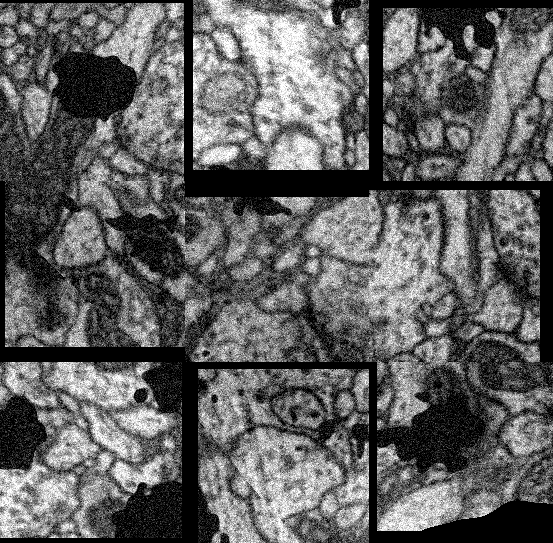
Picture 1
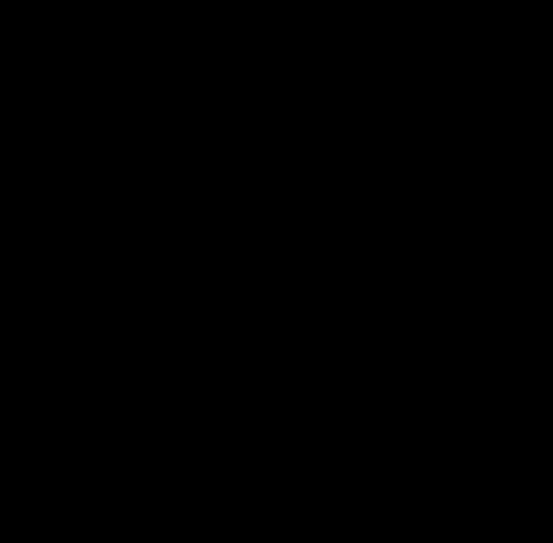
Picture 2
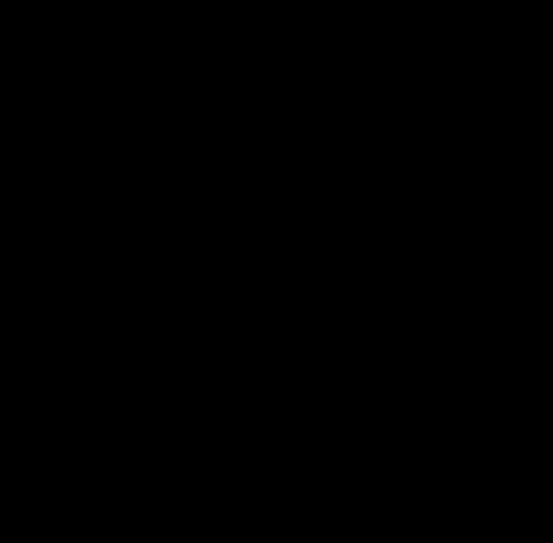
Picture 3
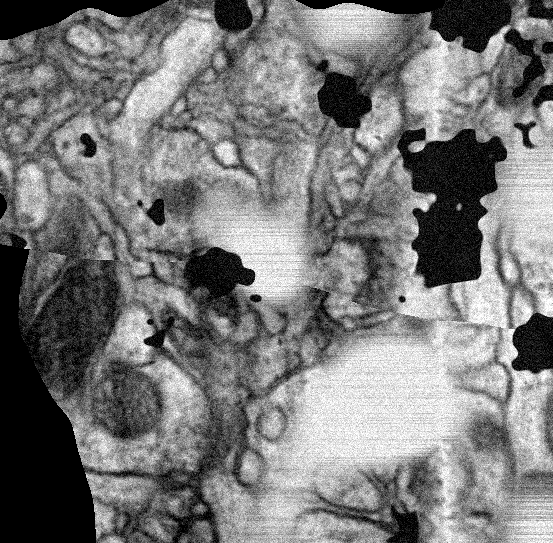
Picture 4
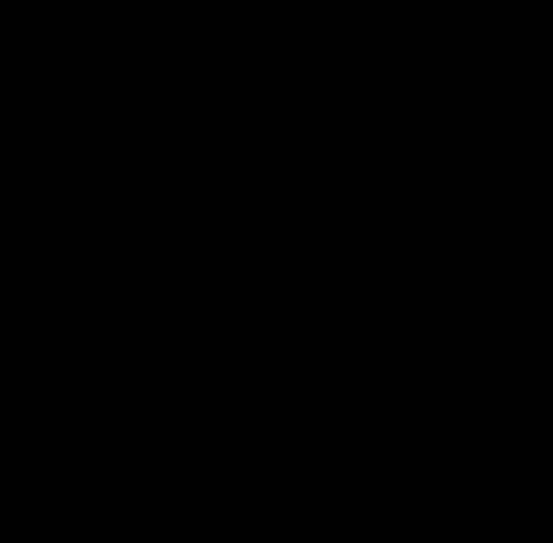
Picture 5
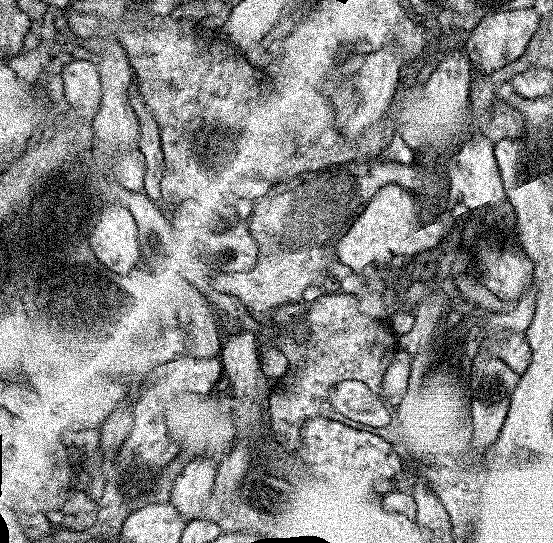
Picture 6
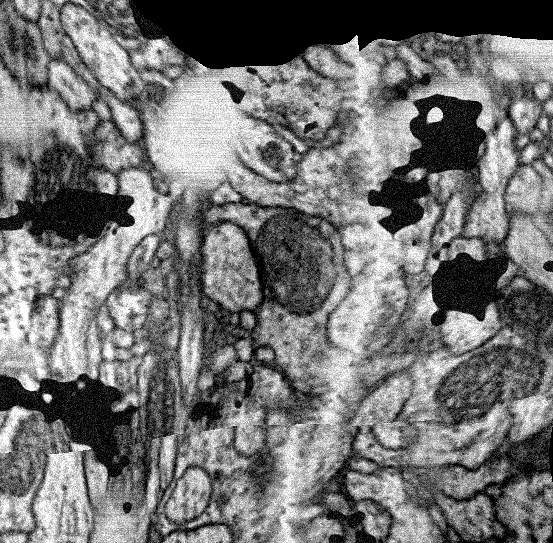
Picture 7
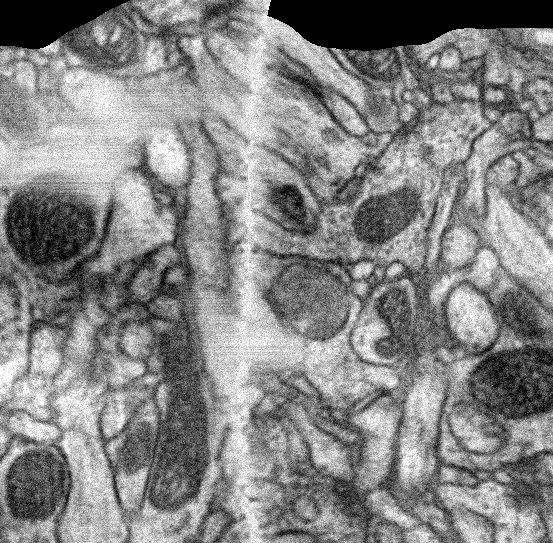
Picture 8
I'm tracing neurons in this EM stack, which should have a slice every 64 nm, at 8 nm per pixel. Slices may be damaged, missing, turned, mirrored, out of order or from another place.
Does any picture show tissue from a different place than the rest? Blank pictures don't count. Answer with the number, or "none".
none

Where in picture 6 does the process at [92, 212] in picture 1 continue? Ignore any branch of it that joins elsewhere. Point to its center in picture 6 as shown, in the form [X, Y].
[116, 244]

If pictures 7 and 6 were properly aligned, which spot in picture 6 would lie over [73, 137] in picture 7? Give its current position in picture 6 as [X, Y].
[533, 117]

